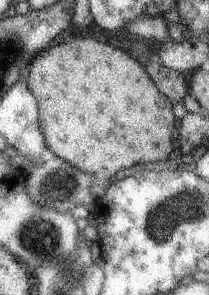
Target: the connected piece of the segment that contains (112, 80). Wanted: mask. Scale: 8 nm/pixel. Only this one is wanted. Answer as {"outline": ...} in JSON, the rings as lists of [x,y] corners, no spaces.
{"outline":[[[76,32],[68,42],[52,44],[30,58],[26,64],[28,90],[38,106],[38,128],[48,156],[54,154],[89,175],[106,170],[110,176],[134,164],[164,160],[172,148],[172,122],[177,121],[172,120],[171,102],[156,90],[142,66],[122,50]]]}

